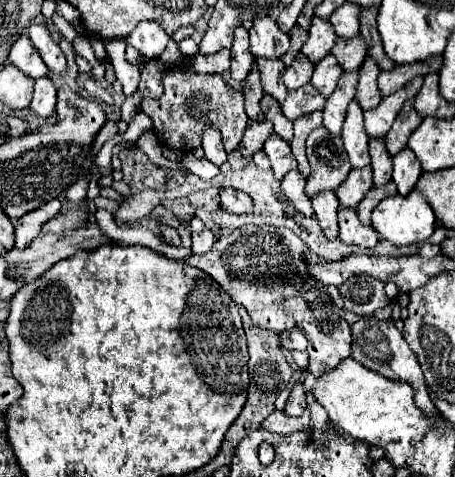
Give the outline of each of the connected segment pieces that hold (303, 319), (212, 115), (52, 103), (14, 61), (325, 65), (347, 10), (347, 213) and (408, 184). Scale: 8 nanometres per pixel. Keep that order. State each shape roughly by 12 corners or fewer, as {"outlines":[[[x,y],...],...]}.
{"outlines":[[[242,225],[186,263],[256,327],[308,337],[308,371],[350,357],[344,309],[290,229]],[[170,67],[142,99],[160,145],[202,147],[216,127],[230,153],[246,131],[242,93],[222,75]],[[36,79],[30,109],[54,115],[57,90],[50,79]],[[22,35],[10,49],[8,63],[24,75],[48,77],[48,67]],[[332,55],[314,67],[312,85],[324,99],[334,93],[342,69]],[[346,1],[330,15],[334,33],[342,39],[358,37],[360,9]],[[338,209],[340,239],[374,247],[378,233],[358,221],[356,211]],[[408,147],[394,157],[392,181],[408,195],[422,175]]]}

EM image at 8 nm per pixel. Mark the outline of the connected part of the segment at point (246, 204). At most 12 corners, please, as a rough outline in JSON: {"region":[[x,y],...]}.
{"region":[[234,187],[220,189],[220,203],[232,213],[250,213],[250,197]]}

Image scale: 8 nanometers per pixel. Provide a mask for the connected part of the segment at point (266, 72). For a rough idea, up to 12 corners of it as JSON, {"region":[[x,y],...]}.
{"region":[[256,57],[262,87],[278,103],[288,91],[282,83],[280,59]]}

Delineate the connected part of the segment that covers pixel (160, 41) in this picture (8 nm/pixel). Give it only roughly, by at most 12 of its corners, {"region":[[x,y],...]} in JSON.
{"region":[[138,23],[126,37],[148,59],[158,59],[168,35],[158,23]]}

